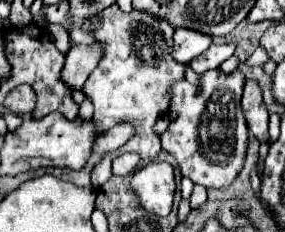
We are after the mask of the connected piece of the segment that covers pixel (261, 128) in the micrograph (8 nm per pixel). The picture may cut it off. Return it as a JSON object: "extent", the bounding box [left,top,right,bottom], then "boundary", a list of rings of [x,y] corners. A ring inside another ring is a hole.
{"extent":[243,80,269,142],"boundary":[[[247,80],[245,82],[245,90],[243,90],[243,114],[247,118],[247,126],[249,130],[263,142],[267,142],[267,124],[269,124],[269,114],[267,108],[263,104],[263,96],[261,96],[261,88],[257,84],[257,80]]]}

